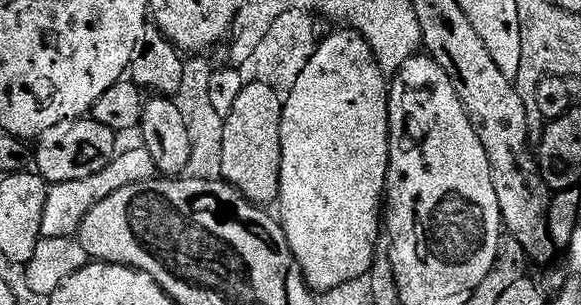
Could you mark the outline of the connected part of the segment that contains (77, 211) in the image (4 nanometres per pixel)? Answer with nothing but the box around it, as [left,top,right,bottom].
[40,157,156,239]

